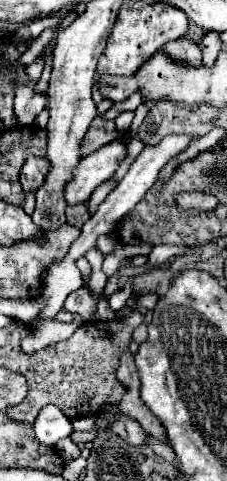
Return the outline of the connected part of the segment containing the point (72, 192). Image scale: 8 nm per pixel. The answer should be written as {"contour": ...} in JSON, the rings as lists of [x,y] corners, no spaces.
{"contour":[[[115,140],[99,148],[97,152],[91,152],[89,156],[85,156],[75,168],[75,178],[71,178],[71,182],[65,186],[65,202],[69,206],[87,202],[91,192],[99,184],[109,180],[113,172],[117,172],[119,162],[125,158],[125,154],[127,154],[125,144]]]}

